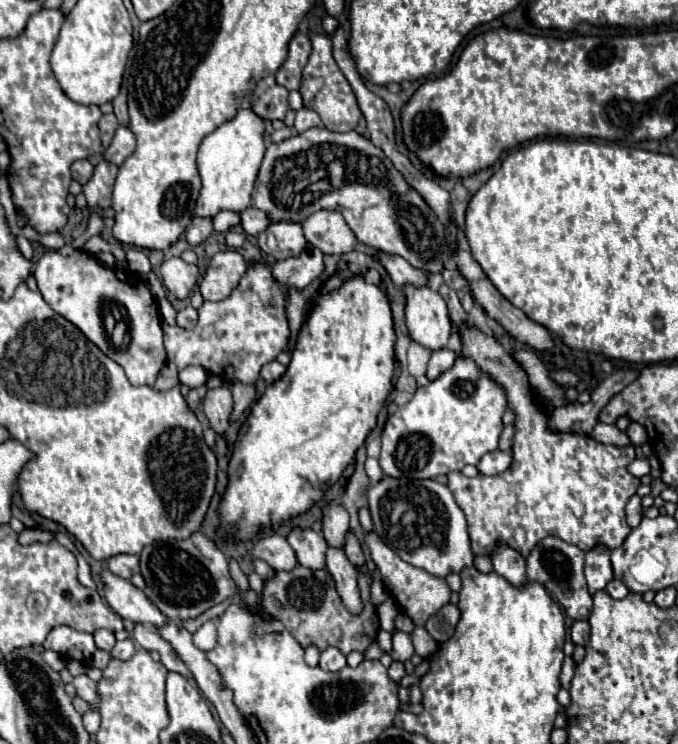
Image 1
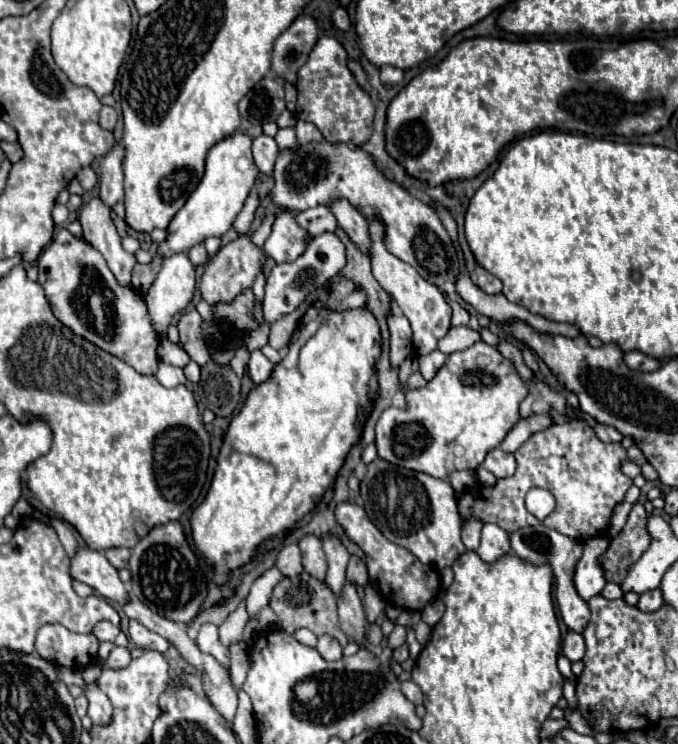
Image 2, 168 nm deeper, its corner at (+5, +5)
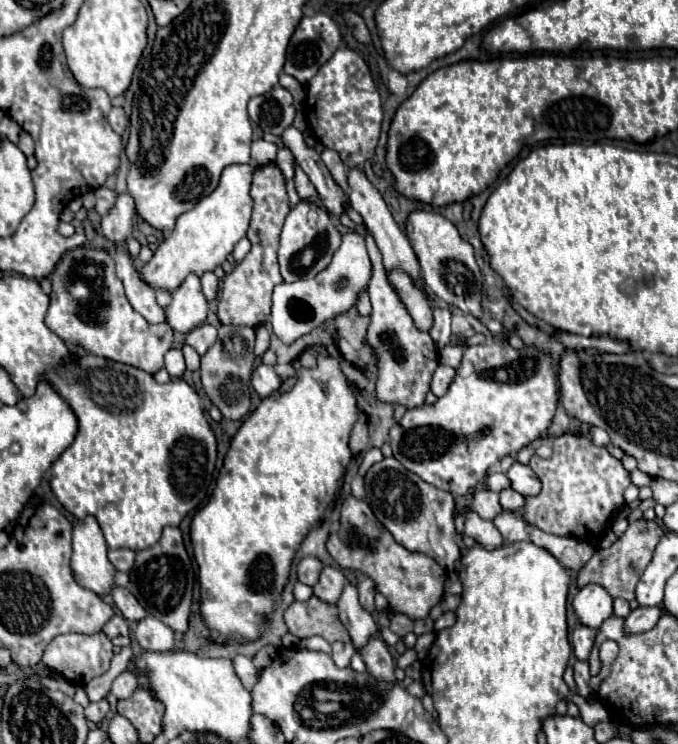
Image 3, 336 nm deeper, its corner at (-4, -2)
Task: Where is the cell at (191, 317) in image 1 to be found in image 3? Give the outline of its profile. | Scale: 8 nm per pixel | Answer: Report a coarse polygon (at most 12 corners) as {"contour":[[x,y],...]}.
{"contour":[[202,323],[186,335],[186,343],[204,355],[214,345],[218,329]]}

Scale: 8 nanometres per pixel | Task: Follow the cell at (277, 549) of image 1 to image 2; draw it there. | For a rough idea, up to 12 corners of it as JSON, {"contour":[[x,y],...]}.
{"contour":[[287,544],[277,554],[275,564],[287,578],[303,572],[301,550]]}

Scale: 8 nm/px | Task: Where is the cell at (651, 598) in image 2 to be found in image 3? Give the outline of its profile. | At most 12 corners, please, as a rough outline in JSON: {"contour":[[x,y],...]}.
{"contour":[[638,607],[626,617],[628,633],[652,629],[662,615],[660,607]]}

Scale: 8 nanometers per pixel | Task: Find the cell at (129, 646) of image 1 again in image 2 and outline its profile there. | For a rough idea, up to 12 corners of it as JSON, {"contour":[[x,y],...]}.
{"contour":[[117,646],[103,670],[121,670],[131,662],[129,650]]}

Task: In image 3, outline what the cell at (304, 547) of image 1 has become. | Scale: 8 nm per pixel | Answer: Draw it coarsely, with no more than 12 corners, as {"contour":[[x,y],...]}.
{"contour":[[324,565],[314,595],[336,603],[342,593],[342,569]]}

